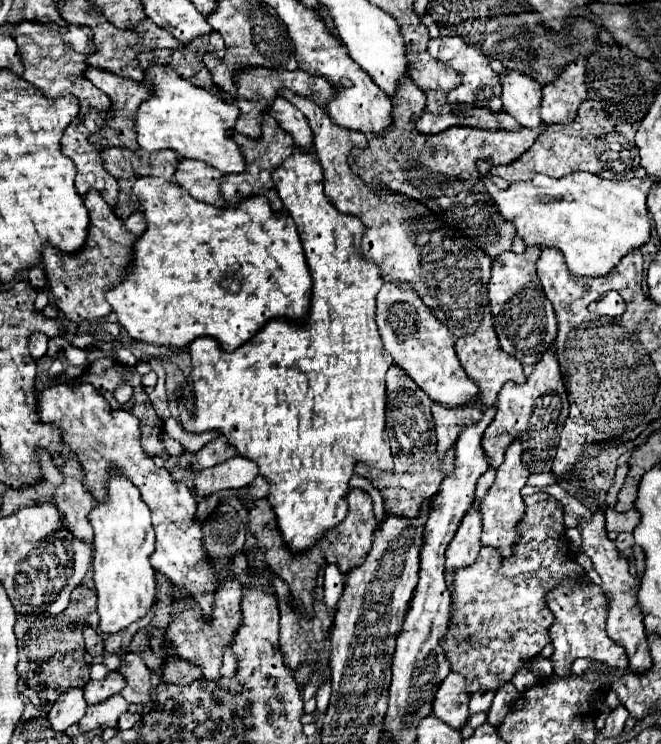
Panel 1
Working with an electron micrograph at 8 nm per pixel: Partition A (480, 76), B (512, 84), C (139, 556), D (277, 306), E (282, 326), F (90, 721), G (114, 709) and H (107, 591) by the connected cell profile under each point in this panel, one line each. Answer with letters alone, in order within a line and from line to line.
A
B
C H
D
E
F G

